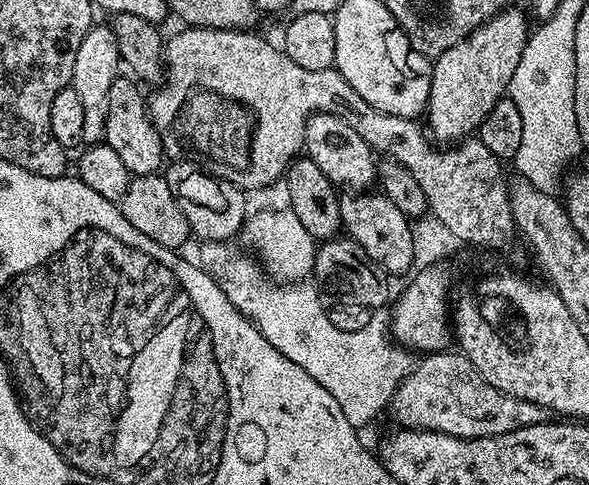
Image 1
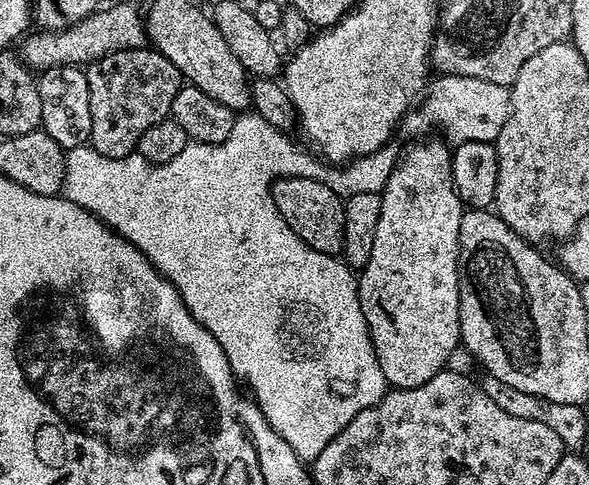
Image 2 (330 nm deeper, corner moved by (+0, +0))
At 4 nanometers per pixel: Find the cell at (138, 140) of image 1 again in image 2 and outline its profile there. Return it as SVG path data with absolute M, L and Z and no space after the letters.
M151 46L127 48L106 54L86 68L90 90L90 147L106 158L122 158L136 152L136 144L158 122L169 119L174 98L182 87L174 62Z

